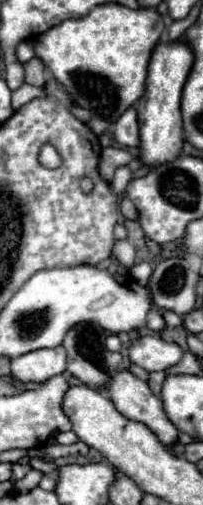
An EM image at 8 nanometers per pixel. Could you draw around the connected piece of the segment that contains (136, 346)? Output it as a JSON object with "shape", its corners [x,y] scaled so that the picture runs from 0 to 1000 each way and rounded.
{"shape":[[[714,663],[655,671],[635,679],[635,711],[645,719],[724,731],[724,735],[813,735],[842,723],[892,715],[901,691],[862,679],[823,679],[793,667]]]}

